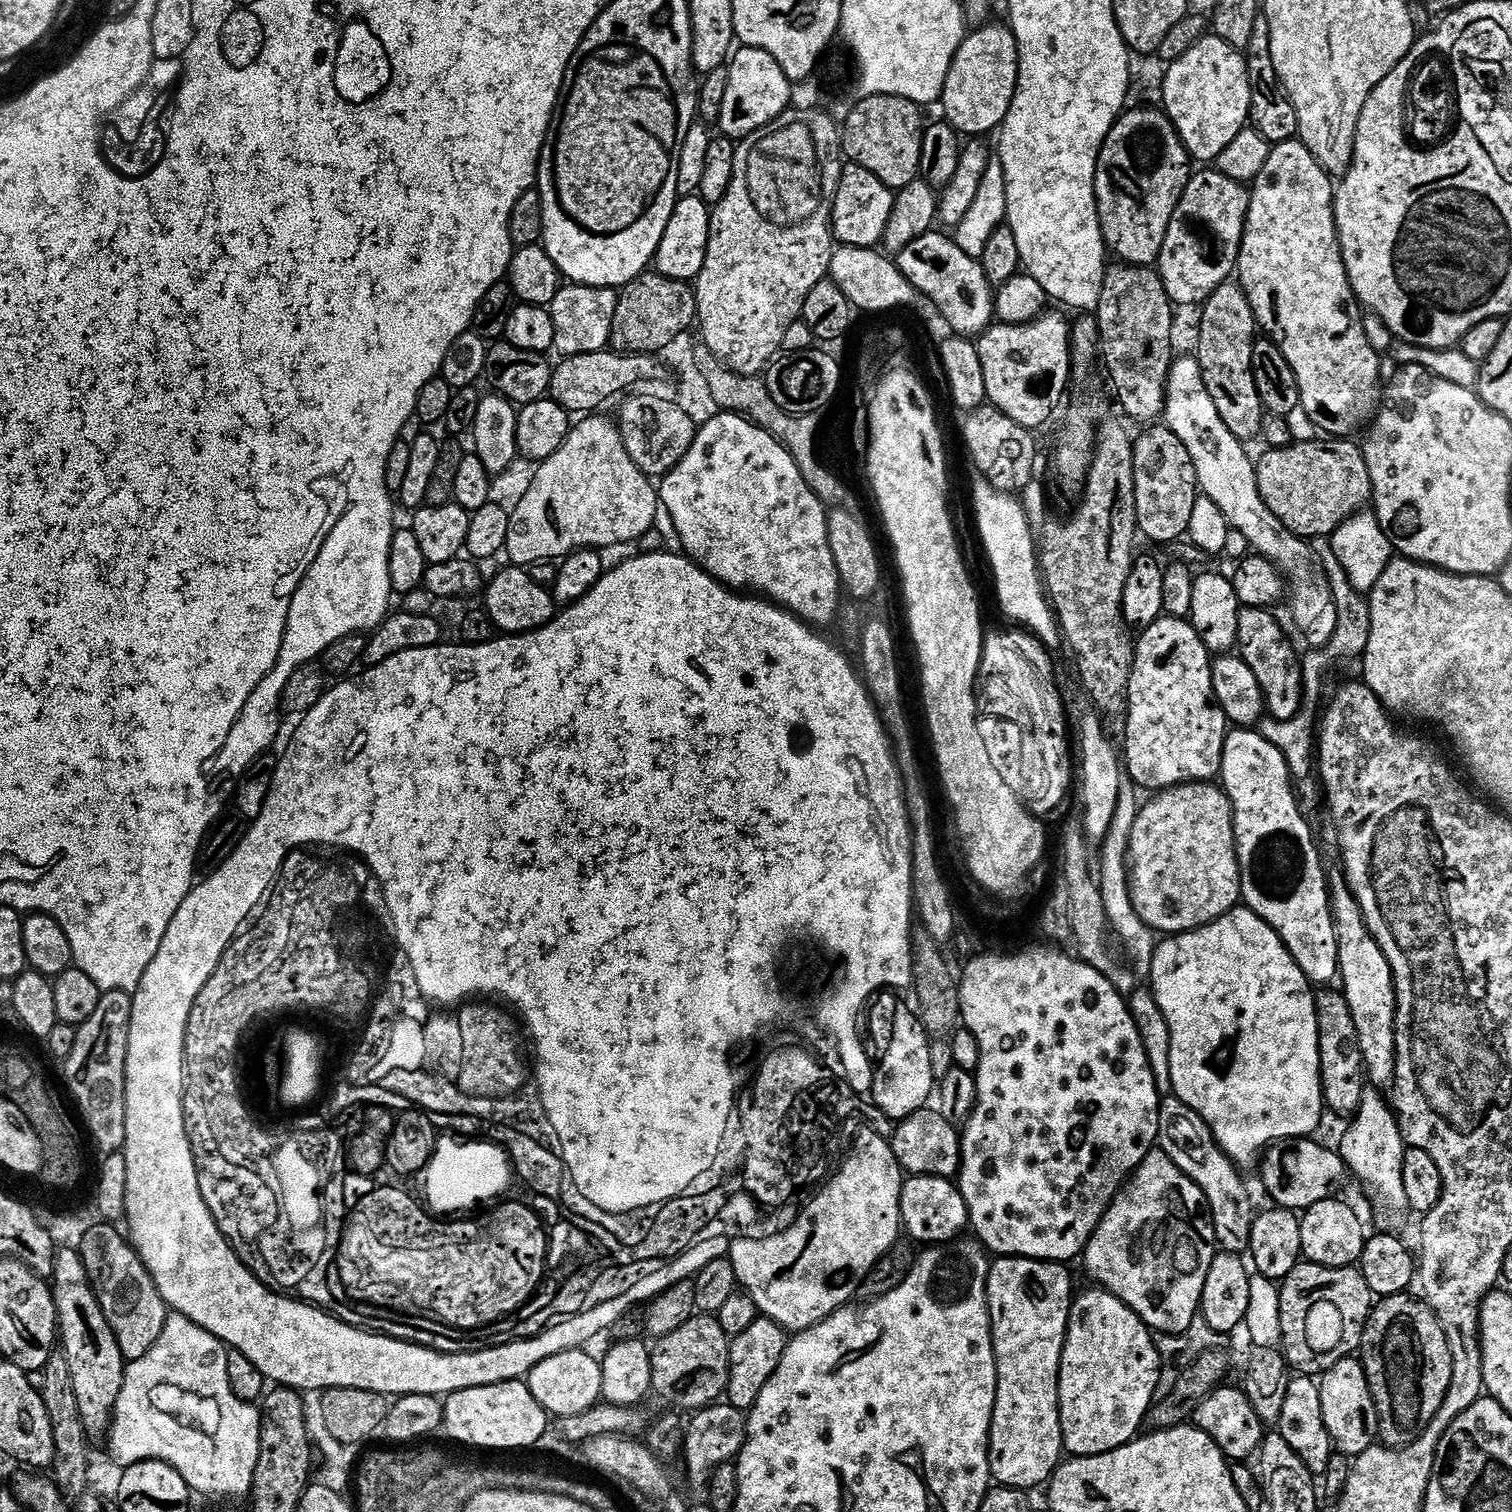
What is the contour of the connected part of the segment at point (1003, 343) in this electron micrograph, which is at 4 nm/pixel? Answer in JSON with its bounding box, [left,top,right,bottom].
[976,315,1072,430]

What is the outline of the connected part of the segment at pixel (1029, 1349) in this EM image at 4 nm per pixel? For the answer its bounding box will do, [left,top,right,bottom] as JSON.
[988,1256,1072,1490]

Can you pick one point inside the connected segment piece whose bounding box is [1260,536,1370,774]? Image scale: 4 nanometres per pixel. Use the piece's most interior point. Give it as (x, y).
(1296, 739)

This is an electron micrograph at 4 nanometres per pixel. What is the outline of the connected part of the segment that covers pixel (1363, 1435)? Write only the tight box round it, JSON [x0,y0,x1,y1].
[1319,1358,1380,1458]

